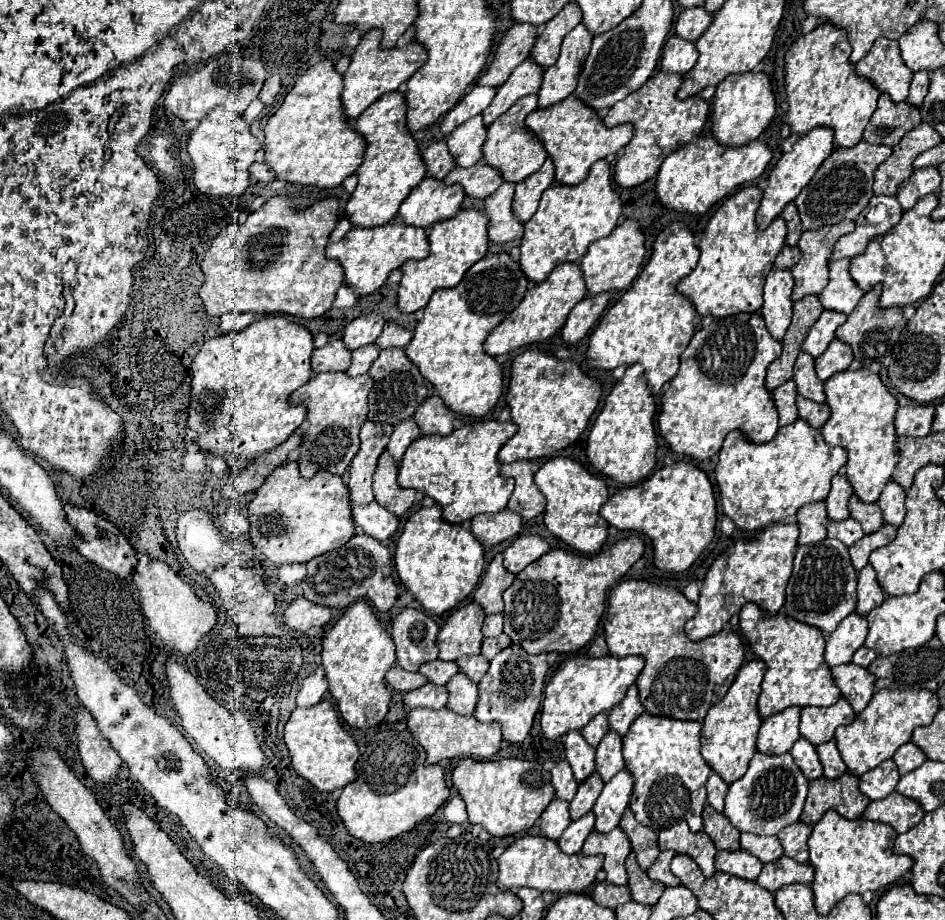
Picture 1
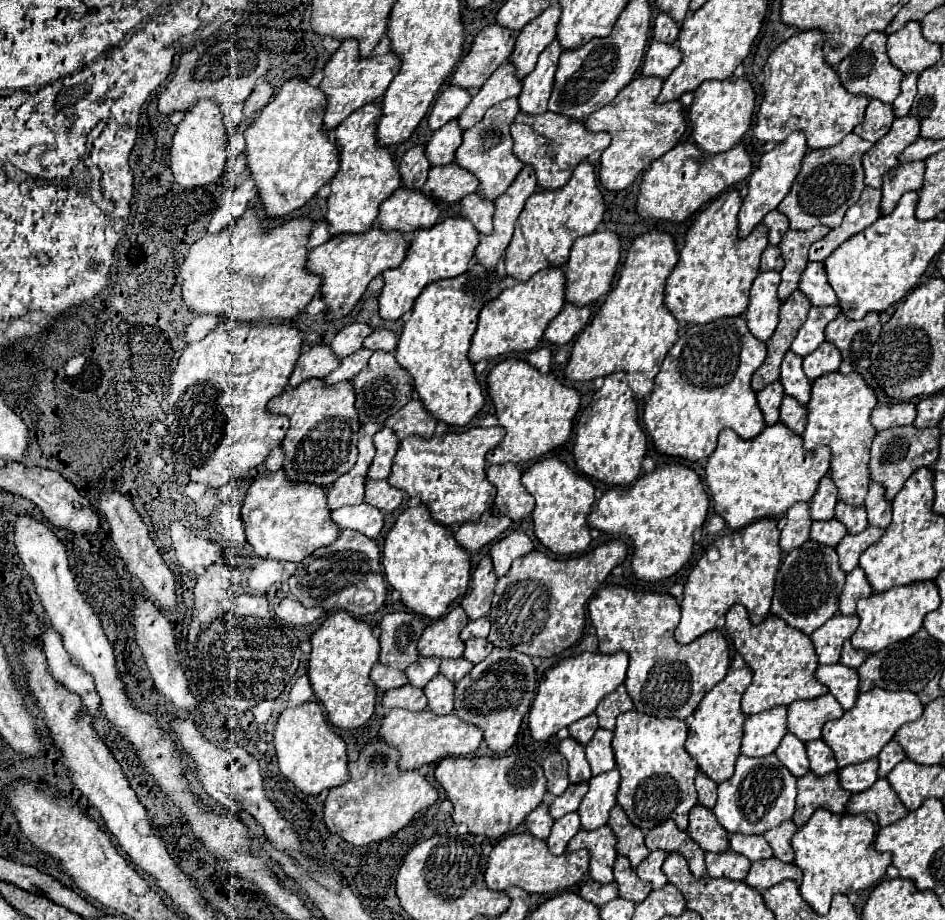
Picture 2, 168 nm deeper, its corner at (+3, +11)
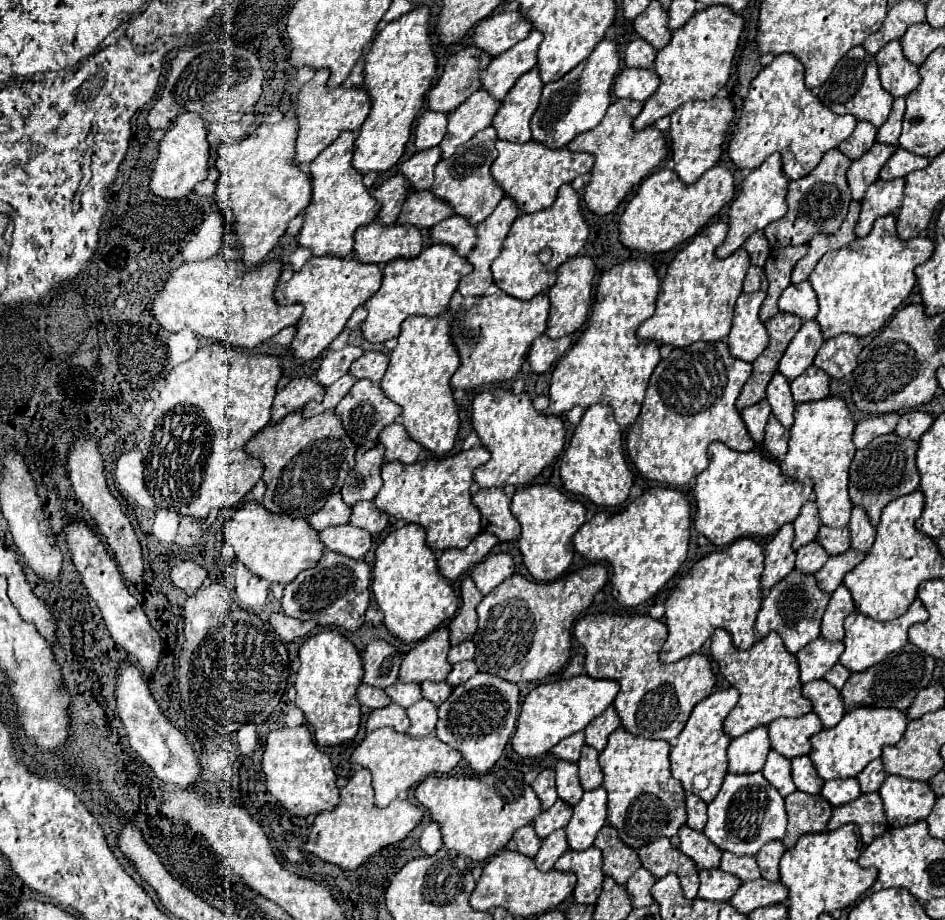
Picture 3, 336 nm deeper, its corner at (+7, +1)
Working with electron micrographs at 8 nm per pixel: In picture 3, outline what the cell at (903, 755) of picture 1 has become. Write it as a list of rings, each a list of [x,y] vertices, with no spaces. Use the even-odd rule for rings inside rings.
[[[879,758],[873,760],[873,762],[869,762],[869,764],[865,766],[865,770],[857,776],[857,780],[859,780],[859,784],[861,784],[861,792],[863,792],[863,794],[867,794],[867,792],[877,792],[877,790],[881,788],[881,784],[883,784],[885,776],[887,776],[887,772],[885,772],[883,762],[881,762]]]

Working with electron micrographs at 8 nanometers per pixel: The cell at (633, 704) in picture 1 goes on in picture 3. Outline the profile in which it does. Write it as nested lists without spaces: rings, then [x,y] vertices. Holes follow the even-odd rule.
[[[609,706],[603,714],[599,714],[595,720],[591,720],[585,728],[585,742],[589,746],[593,746],[595,750],[603,750],[607,746],[607,738],[613,730],[617,730],[621,726],[621,718],[615,712],[613,706]]]

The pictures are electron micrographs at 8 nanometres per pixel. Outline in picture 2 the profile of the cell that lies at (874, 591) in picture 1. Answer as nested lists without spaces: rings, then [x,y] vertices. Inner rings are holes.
[[[857,566],[853,572],[847,574],[843,592],[839,596],[839,612],[845,616],[855,614],[855,602],[863,596],[871,596],[873,590],[865,578],[865,572],[861,572],[861,568]]]

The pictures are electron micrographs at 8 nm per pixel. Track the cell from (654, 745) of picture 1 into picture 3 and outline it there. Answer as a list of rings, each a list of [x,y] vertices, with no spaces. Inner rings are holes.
[[[617,728],[609,736],[609,744],[599,754],[603,770],[603,786],[609,794],[607,822],[617,828],[621,840],[631,848],[641,848],[667,836],[671,844],[679,846],[677,830],[685,824],[685,790],[671,774],[669,762],[671,744],[665,740],[645,740],[629,734],[625,728]]]

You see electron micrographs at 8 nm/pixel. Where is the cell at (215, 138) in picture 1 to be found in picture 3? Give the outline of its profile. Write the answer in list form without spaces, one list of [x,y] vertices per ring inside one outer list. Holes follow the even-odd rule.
[[[185,112],[177,118],[177,124],[167,130],[165,138],[159,144],[159,156],[153,166],[153,176],[149,188],[159,194],[161,198],[183,198],[193,188],[207,178],[209,172],[209,142],[207,142],[207,128],[199,114]]]

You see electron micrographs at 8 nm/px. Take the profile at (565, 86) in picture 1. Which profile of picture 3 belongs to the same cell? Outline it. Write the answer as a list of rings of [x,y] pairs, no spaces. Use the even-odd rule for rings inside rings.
[[[537,68],[525,72],[517,80],[493,118],[493,126],[497,128],[499,138],[511,142],[527,142],[531,138],[529,122],[537,110],[537,102],[541,100],[543,86],[545,84],[541,82]]]

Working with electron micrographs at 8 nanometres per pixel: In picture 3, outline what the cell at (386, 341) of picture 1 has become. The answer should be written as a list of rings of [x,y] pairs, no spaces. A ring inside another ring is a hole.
[[[365,352],[361,358],[357,358],[351,364],[351,374],[355,378],[369,378],[373,382],[379,382],[387,370],[389,356],[383,352]]]

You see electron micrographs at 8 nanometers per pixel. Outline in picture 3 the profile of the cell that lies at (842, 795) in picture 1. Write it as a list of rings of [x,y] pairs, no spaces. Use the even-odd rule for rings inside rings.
[[[799,790],[785,798],[785,808],[789,816],[785,846],[791,848],[803,834],[807,832],[823,832],[827,830],[827,822],[831,818],[831,806],[819,794],[801,794]]]

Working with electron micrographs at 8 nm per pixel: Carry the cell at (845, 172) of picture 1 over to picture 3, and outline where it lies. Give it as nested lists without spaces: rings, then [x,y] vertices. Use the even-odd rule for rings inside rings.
[[[837,148],[829,150],[821,162],[811,170],[811,174],[789,182],[787,192],[787,214],[777,222],[771,222],[763,232],[773,248],[807,244],[815,234],[835,234],[845,220],[847,208],[851,204],[851,194],[847,186],[847,170],[853,164],[851,158],[843,156]]]

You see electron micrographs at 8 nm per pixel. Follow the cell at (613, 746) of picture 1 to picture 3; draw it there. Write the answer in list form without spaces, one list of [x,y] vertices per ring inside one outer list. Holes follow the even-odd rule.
[[[587,744],[583,746],[577,766],[579,766],[581,786],[585,790],[593,790],[593,788],[603,784],[603,772],[599,766],[599,752],[593,750],[593,746],[587,746]]]

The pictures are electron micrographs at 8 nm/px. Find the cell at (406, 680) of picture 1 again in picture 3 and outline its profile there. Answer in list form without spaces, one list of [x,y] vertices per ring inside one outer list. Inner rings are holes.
[[[365,684],[359,686],[359,690],[357,690],[357,700],[361,702],[361,706],[371,708],[371,710],[375,710],[375,708],[385,708],[385,706],[391,704],[391,702],[389,702],[389,696],[385,694],[385,690],[375,688],[375,686],[365,686]]]

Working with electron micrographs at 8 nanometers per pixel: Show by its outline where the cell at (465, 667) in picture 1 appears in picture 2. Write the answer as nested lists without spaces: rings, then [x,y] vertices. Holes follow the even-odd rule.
[[[457,658],[457,660],[441,660],[439,666],[439,674],[443,674],[445,678],[449,678],[451,682],[459,682],[465,674],[469,674],[473,666],[469,662],[465,662],[465,658]]]

